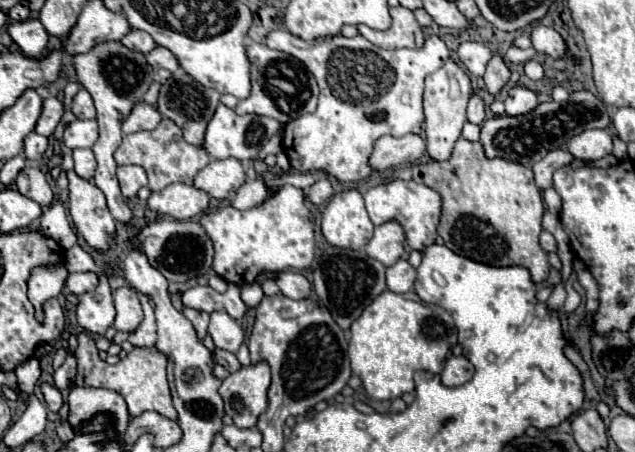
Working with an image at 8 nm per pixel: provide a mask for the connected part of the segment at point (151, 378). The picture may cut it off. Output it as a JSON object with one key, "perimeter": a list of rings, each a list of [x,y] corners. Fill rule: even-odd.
{"perimeter":[[[79,332],[77,340],[79,340],[79,346],[75,350],[75,358],[77,358],[77,380],[75,382],[77,384],[119,392],[125,398],[125,402],[129,406],[129,414],[133,418],[141,416],[147,410],[159,412],[161,416],[165,416],[169,420],[177,418],[177,412],[175,412],[175,408],[171,404],[171,392],[169,392],[167,374],[165,374],[167,356],[161,354],[155,346],[151,346],[151,348],[139,348],[139,346],[135,346],[117,364],[107,364],[105,360],[99,358],[99,350],[97,350],[95,340],[93,340],[91,334]]]}

